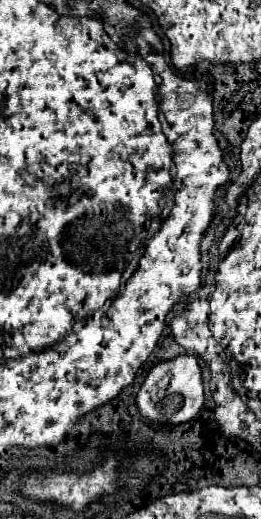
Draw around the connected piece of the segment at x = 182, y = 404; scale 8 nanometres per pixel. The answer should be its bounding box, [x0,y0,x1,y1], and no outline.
[136,355,204,423]

